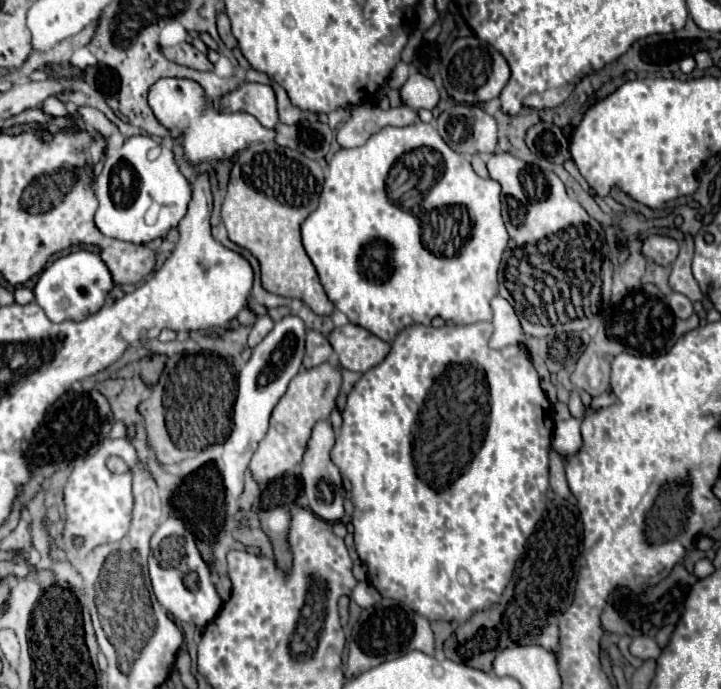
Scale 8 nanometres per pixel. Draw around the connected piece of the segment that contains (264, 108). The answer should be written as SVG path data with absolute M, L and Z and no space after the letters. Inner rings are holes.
M244 82L228 94L228 106L232 112L252 114L264 128L276 128L276 96L270 86Z

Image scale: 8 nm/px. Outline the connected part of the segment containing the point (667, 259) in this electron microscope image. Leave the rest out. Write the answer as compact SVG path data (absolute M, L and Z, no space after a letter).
M650 236L650 238L646 238L642 252L646 258L654 260L656 264L670 264L670 262L674 262L674 258L678 254L678 242L672 238Z

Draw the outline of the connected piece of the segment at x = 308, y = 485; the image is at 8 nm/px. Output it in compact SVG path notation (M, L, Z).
M320 420L312 428L312 436L306 444L306 452L302 456L302 482L304 482L304 496L308 500L310 510L324 518L324 520L340 520L344 516L344 486L342 486L342 474L330 460L330 448L334 446L334 430L330 422Z

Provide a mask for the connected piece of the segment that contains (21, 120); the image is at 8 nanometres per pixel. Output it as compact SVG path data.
M33 108L30 110L26 110L22 113L20 113L17 116L13 116L12 118L9 118L5 121L5 128L11 127L14 124L20 125L20 124L26 124L26 123L47 123L53 118L51 116L46 116L40 108Z

